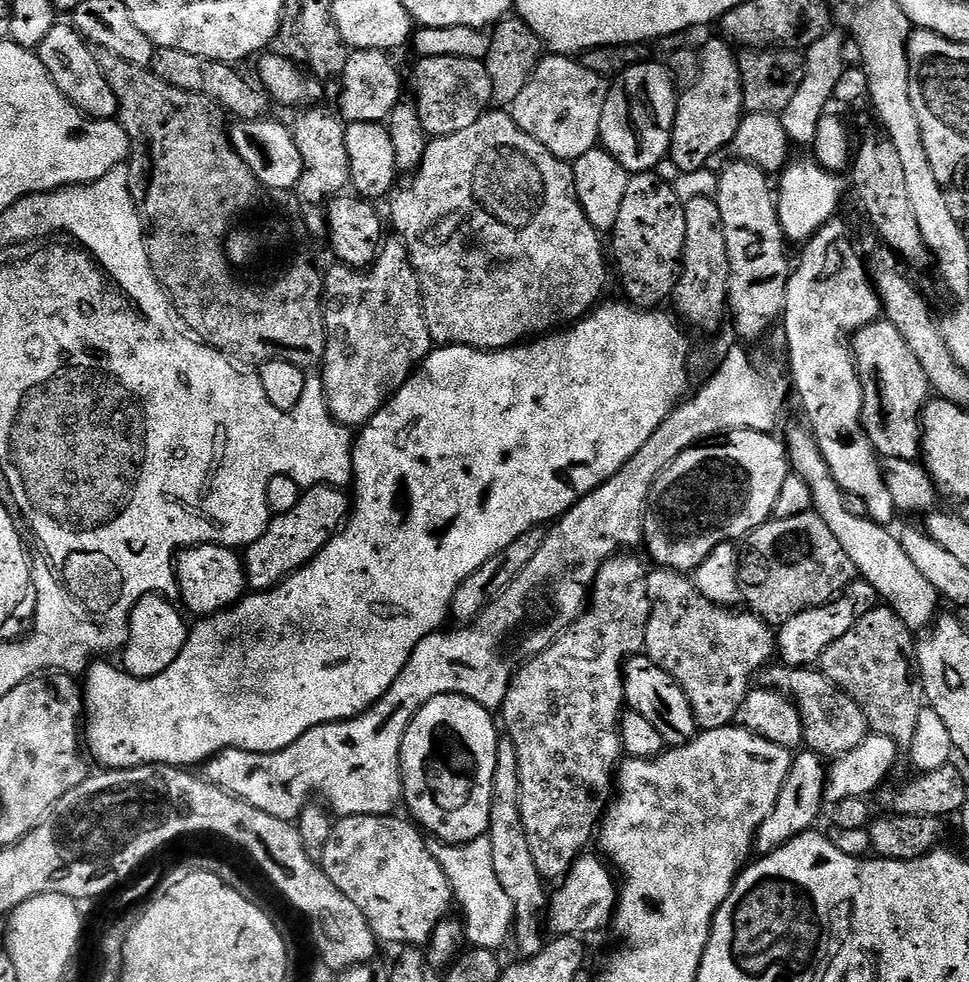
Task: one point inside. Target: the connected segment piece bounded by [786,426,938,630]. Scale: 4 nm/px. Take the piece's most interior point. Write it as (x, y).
(876, 552)

